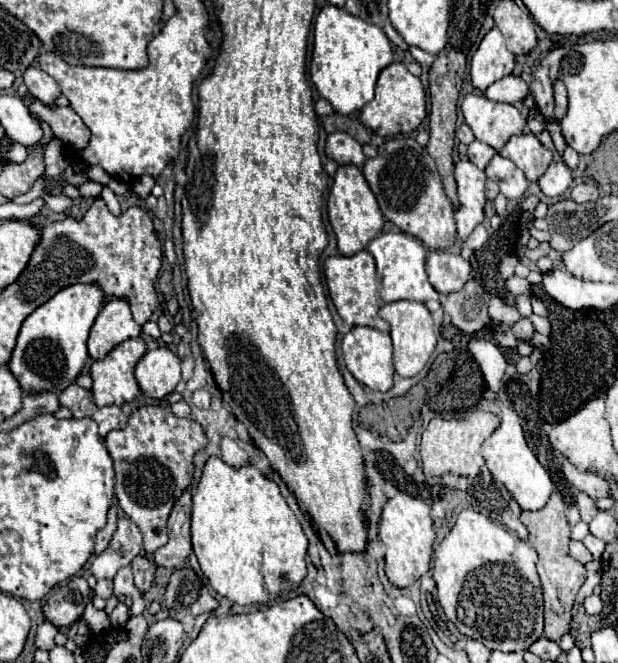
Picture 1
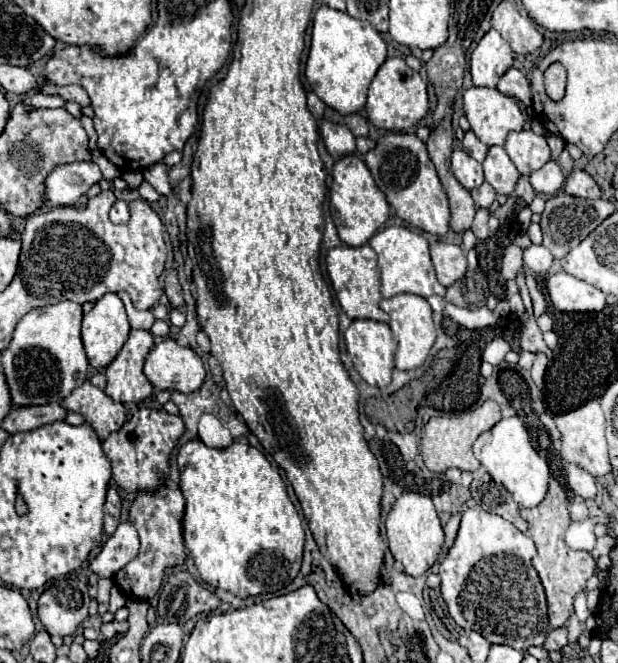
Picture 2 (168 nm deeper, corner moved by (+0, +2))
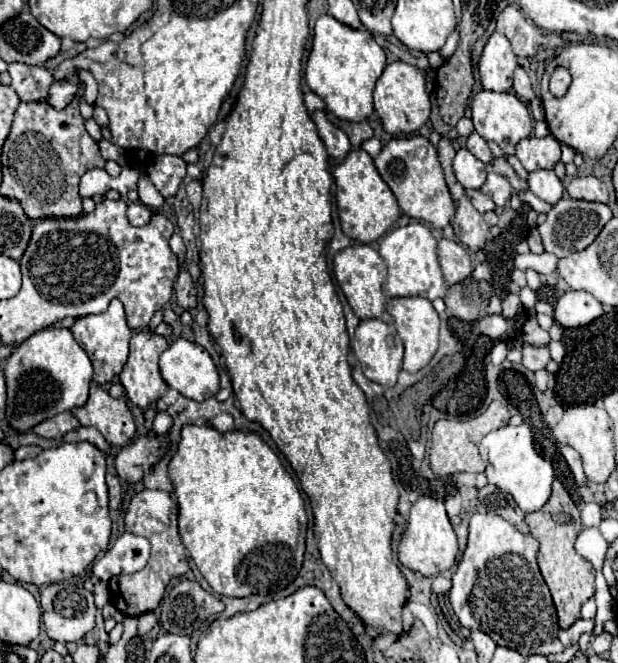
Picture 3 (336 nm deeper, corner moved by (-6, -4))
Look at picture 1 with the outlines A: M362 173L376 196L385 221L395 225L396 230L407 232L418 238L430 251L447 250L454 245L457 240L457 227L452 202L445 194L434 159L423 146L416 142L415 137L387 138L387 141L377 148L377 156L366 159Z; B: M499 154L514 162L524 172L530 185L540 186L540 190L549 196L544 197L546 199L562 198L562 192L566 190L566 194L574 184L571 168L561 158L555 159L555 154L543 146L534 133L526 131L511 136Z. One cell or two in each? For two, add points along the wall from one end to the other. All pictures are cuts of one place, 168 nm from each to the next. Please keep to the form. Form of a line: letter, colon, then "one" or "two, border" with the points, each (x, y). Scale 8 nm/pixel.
A: one
B: two, border (555, 159), (537, 178), (535, 184)

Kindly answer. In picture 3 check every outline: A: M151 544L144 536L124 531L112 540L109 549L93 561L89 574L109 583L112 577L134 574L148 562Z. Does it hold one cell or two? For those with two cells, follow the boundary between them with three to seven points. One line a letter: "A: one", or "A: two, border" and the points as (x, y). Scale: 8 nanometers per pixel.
A: one

